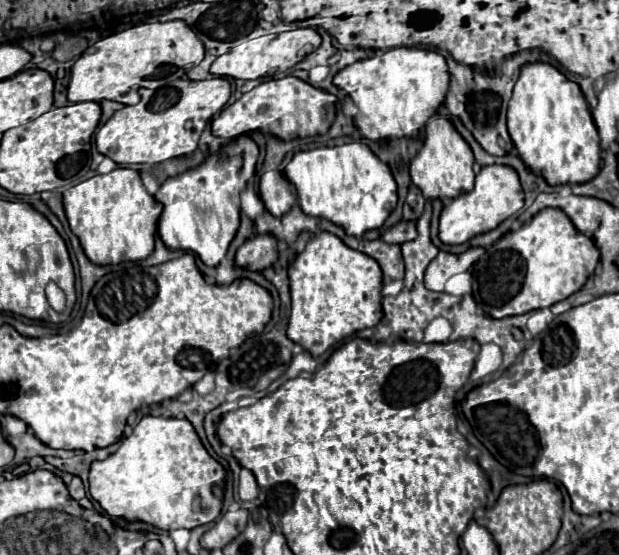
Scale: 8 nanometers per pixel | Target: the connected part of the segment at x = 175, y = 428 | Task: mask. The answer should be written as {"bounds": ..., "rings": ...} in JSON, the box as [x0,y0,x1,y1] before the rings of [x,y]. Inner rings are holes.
{"bounds":[90,416,226,530],"rings":[[[144,416],[132,434],[124,438],[114,454],[106,460],[96,460],[90,466],[90,494],[98,504],[114,518],[126,518],[130,522],[148,522],[160,530],[176,528],[196,528],[208,524],[220,516],[224,498],[224,478],[226,472],[200,442],[194,426],[186,418],[164,418],[164,416]],[[196,496],[200,496],[200,510],[194,506]]]}

